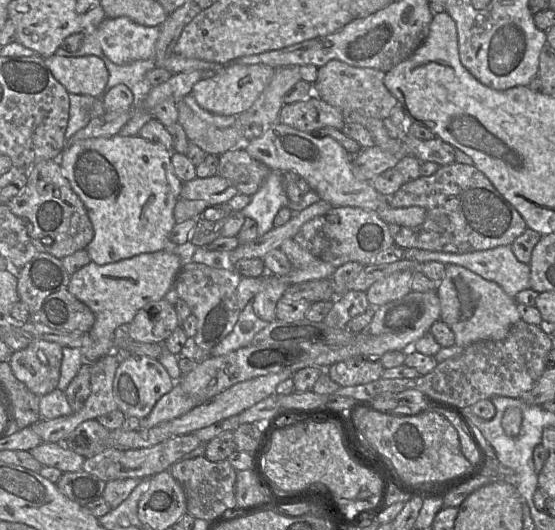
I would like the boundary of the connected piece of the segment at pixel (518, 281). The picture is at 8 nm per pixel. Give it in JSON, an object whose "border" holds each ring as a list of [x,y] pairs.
{"border":[[[511,245],[464,254],[438,251],[420,252],[415,257],[418,264],[439,261],[469,269],[488,281],[497,283],[507,295],[514,298],[522,290],[530,289],[530,266],[520,262]]]}

